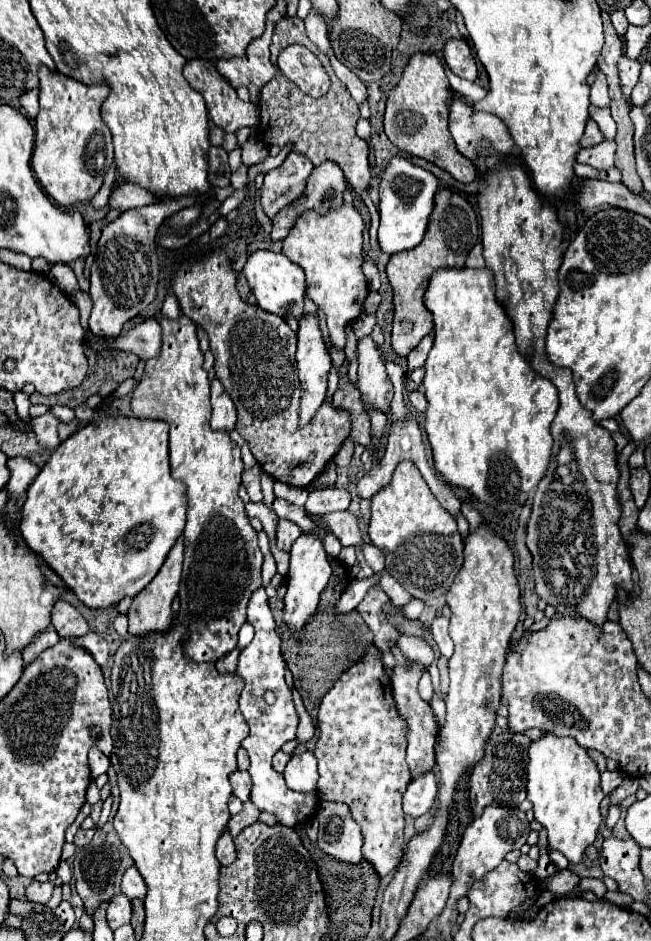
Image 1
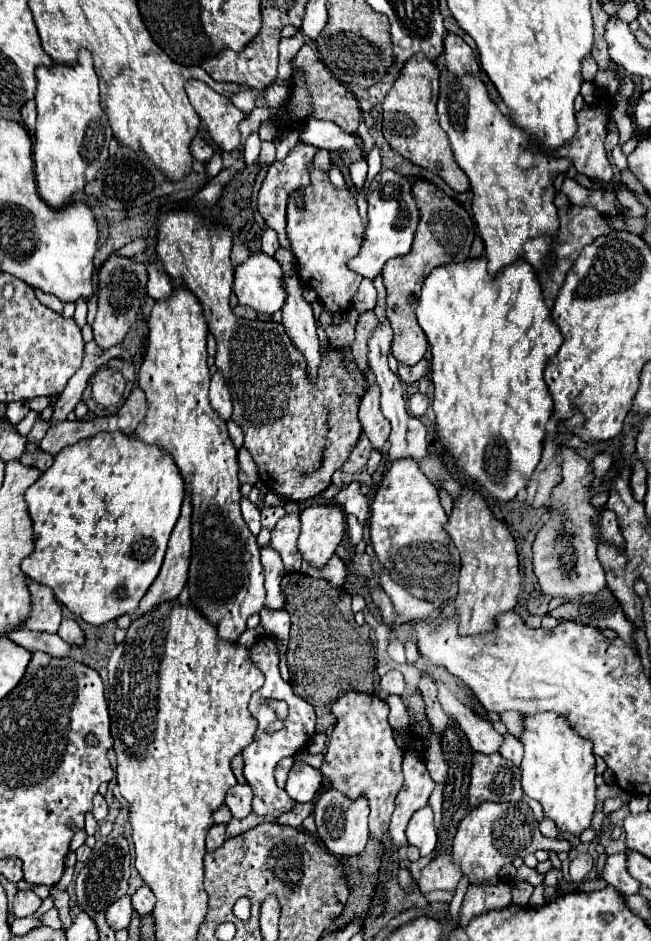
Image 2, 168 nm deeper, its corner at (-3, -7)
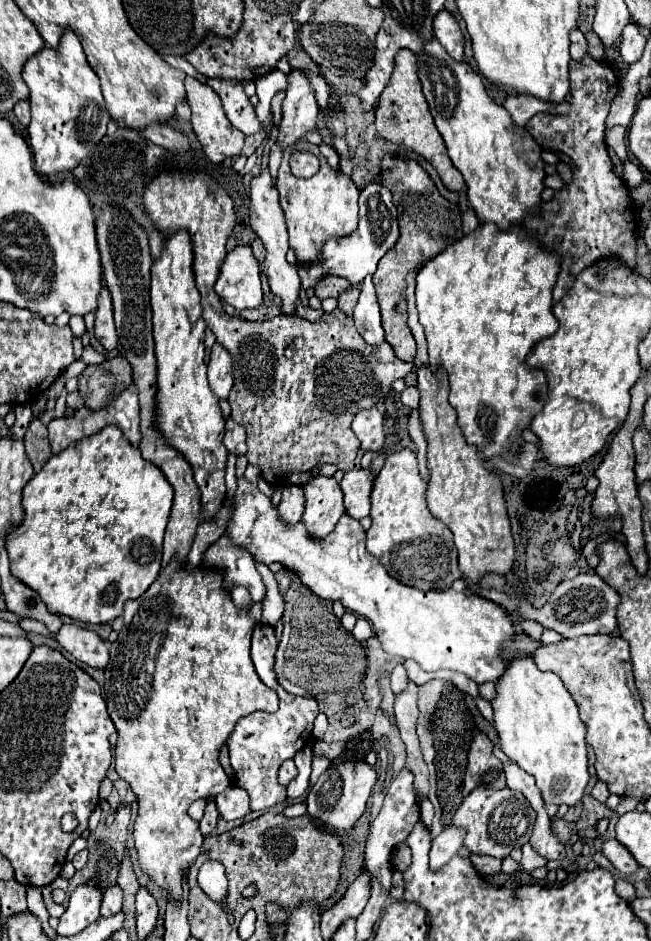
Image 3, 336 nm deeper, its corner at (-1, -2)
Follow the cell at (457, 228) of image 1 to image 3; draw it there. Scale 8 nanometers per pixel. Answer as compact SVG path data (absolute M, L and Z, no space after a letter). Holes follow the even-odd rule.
M384 155L380 161L380 183L384 183L392 191L392 199L398 207L398 219L400 219L400 239L396 241L396 247L392 247L388 255L380 259L378 269L374 273L374 285L382 313L382 327L386 333L386 341L392 345L396 357L402 361L414 361L416 343L406 325L408 313L406 313L406 297L404 297L404 289L406 289L404 279L412 269L418 267L418 263L432 259L434 255L438 255L440 251L444 251L448 245L452 245L462 237L460 209L438 193L430 175L414 159Z

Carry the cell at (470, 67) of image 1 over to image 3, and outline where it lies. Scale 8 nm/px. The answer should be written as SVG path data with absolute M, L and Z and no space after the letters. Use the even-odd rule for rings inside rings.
M440 11L434 19L434 37L442 43L448 55L456 61L464 59L464 35L456 23L456 19L448 11Z

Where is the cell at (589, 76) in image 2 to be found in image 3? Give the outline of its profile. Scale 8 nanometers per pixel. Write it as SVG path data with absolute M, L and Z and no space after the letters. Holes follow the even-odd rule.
M572 29L572 35L570 35L570 57L580 61L582 55L586 53L586 49L588 49L588 45L586 45L584 35L578 29Z

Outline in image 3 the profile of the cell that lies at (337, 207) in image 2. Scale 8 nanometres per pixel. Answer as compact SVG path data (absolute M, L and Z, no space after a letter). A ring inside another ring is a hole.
M298 139L294 145L298 145L298 143L302 143L304 151L310 151L320 159L320 171L316 175L312 175L310 179L294 177L288 167L292 151L284 149L276 181L278 181L278 191L280 191L280 207L284 209L284 215L286 215L290 249L296 253L298 263L310 263L310 261L318 259L320 247L326 243L326 239L350 235L358 227L358 195L360 195L360 191L348 175L344 175L342 171L336 171L328 165L328 161L320 153L318 145L312 145L306 139Z

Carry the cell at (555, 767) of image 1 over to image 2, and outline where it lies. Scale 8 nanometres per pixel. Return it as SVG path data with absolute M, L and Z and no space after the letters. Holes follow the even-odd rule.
M544 712L524 718L524 744L522 758L522 788L532 800L538 800L544 808L544 818L552 820L558 834L580 836L590 828L596 810L596 764L592 744L582 740L568 724L554 712Z

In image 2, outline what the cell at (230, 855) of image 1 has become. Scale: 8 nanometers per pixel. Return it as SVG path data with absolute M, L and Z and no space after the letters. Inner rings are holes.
M214 824L214 826L208 830L208 838L206 838L206 848L208 848L208 852L218 850L224 842L226 842L226 826L224 826L224 824Z

